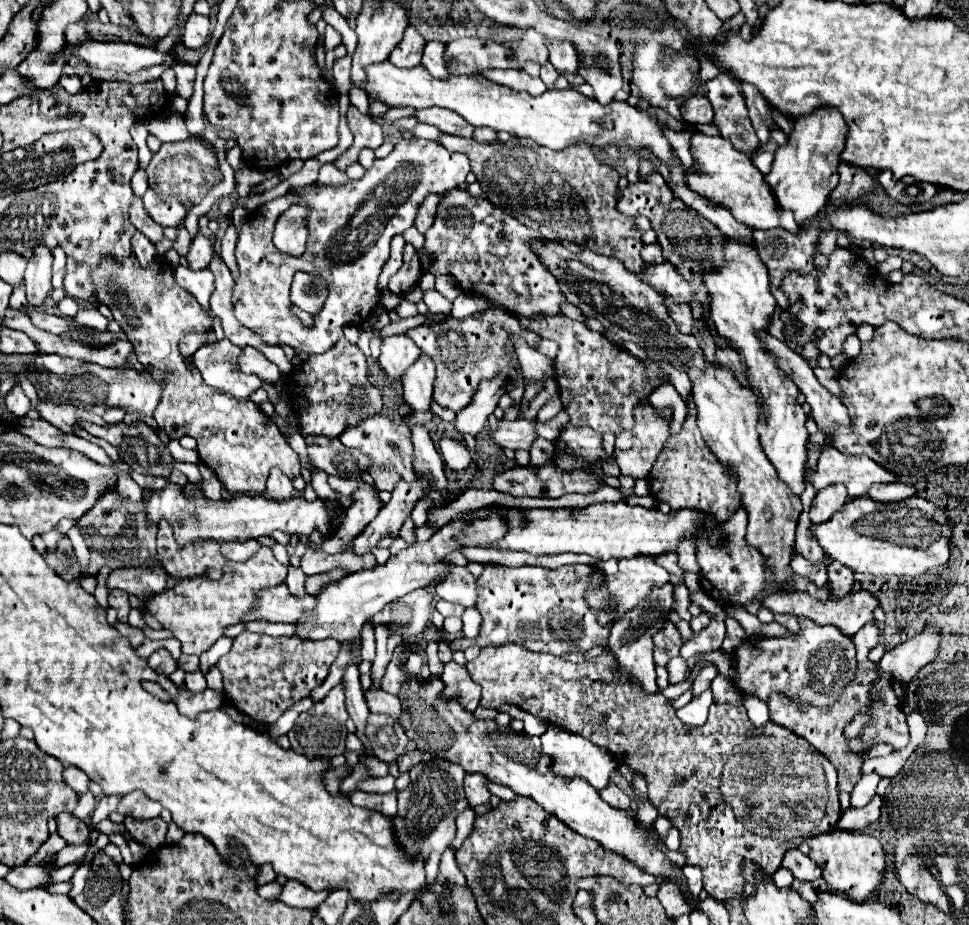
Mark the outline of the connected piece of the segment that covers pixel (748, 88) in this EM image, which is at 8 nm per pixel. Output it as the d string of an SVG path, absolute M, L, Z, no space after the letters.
M743 82L741 84L741 92L747 100L747 108L749 108L749 118L753 122L753 130L757 134L757 138L761 142L769 140L769 130L773 128L773 118L771 118L771 106L769 102L763 98L763 94L753 86Z

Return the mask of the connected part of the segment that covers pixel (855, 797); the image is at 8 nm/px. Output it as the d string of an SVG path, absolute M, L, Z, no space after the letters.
M863 774L861 780L857 782L855 790L851 792L851 806L867 804L871 800L871 796L875 796L879 780L881 780L879 774Z

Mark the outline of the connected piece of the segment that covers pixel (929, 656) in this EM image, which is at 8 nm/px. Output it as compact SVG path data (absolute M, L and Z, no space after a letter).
M925 626L917 636L909 638L907 642L887 650L879 662L879 668L891 672L895 680L903 686L911 682L919 668L933 662L939 652L941 642L941 628L939 626Z

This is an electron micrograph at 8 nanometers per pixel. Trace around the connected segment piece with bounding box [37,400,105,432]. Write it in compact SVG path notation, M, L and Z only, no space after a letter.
M41 400L39 404L37 404L37 410L39 410L39 414L47 420L47 422L51 422L53 426L57 426L57 428L61 428L63 432L71 432L71 426L75 426L77 424L77 416L79 418L85 418L85 420L89 420L89 422L99 422L99 424L105 424L99 416L95 416L95 414L91 414L91 412L87 412L87 410L79 410L79 408L75 408L75 406L65 406L65 404L53 404L51 400Z

